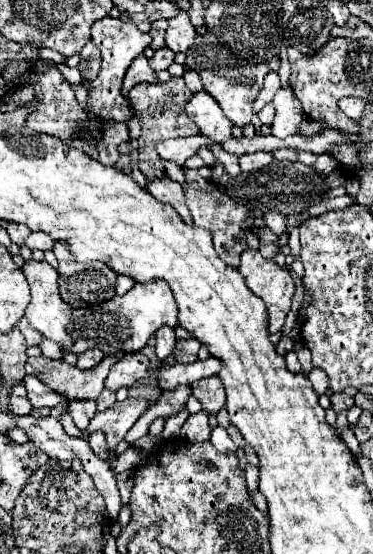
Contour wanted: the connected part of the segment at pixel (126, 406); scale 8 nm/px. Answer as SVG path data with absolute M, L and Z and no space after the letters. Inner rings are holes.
M127 398L125 402L117 402L109 410L97 412L91 418L87 429L82 433L89 436L101 430L105 434L107 446L109 446L109 458L107 458L107 462L109 462L111 470L115 468L115 462L117 462L117 454L115 454L117 444L125 438L127 430L137 422L137 418L147 410L149 404L151 404L149 400L135 400L135 398Z

